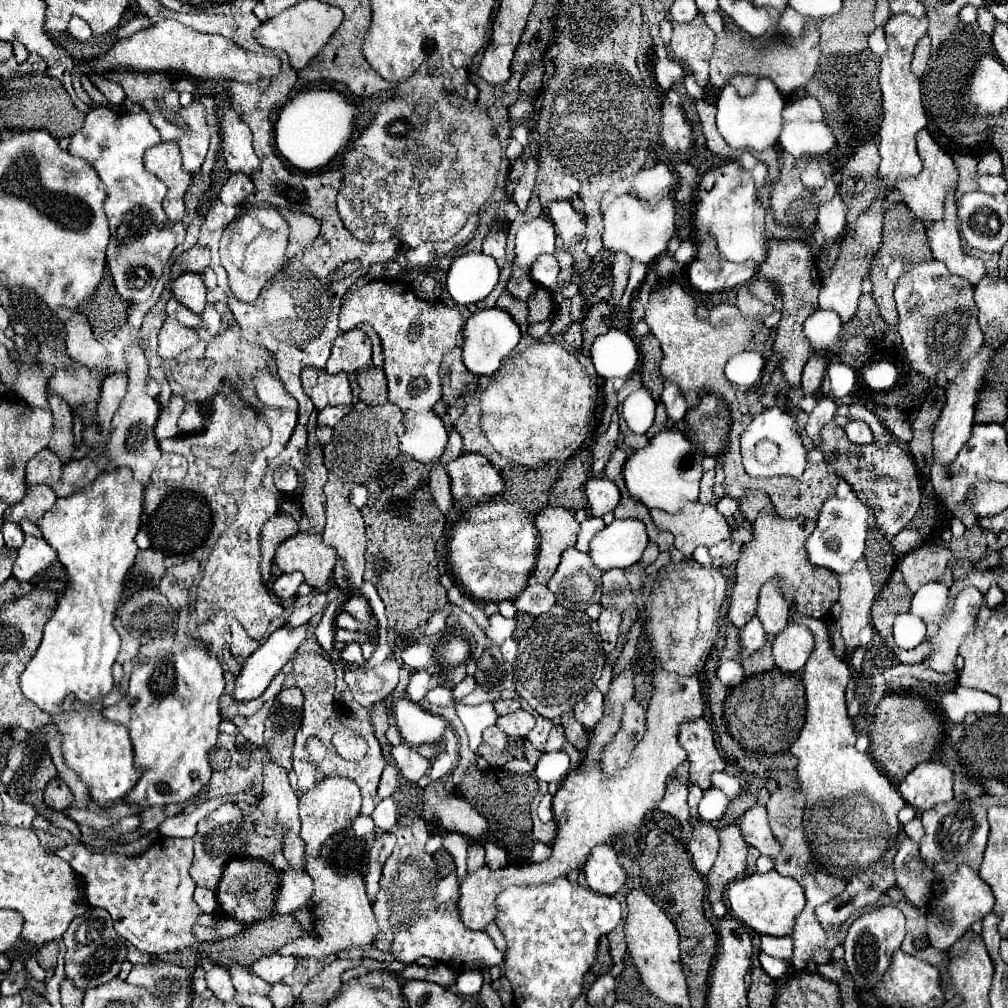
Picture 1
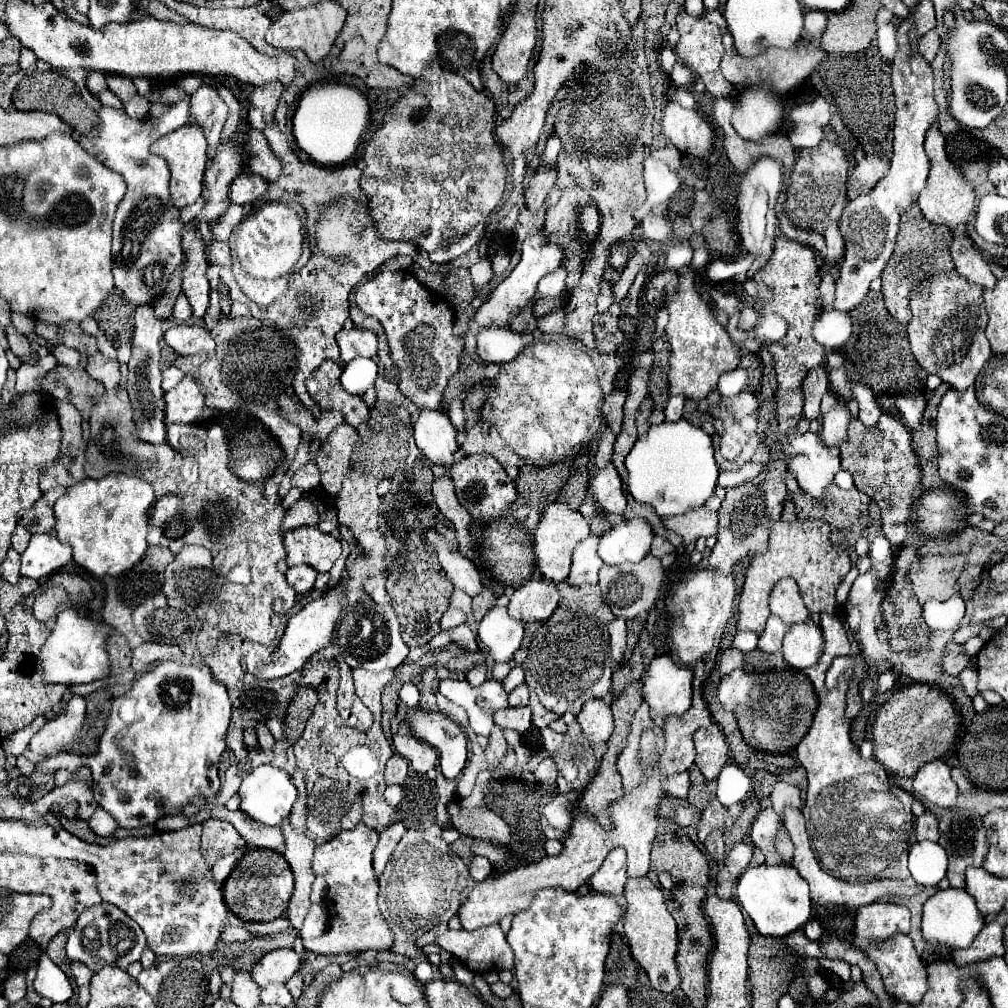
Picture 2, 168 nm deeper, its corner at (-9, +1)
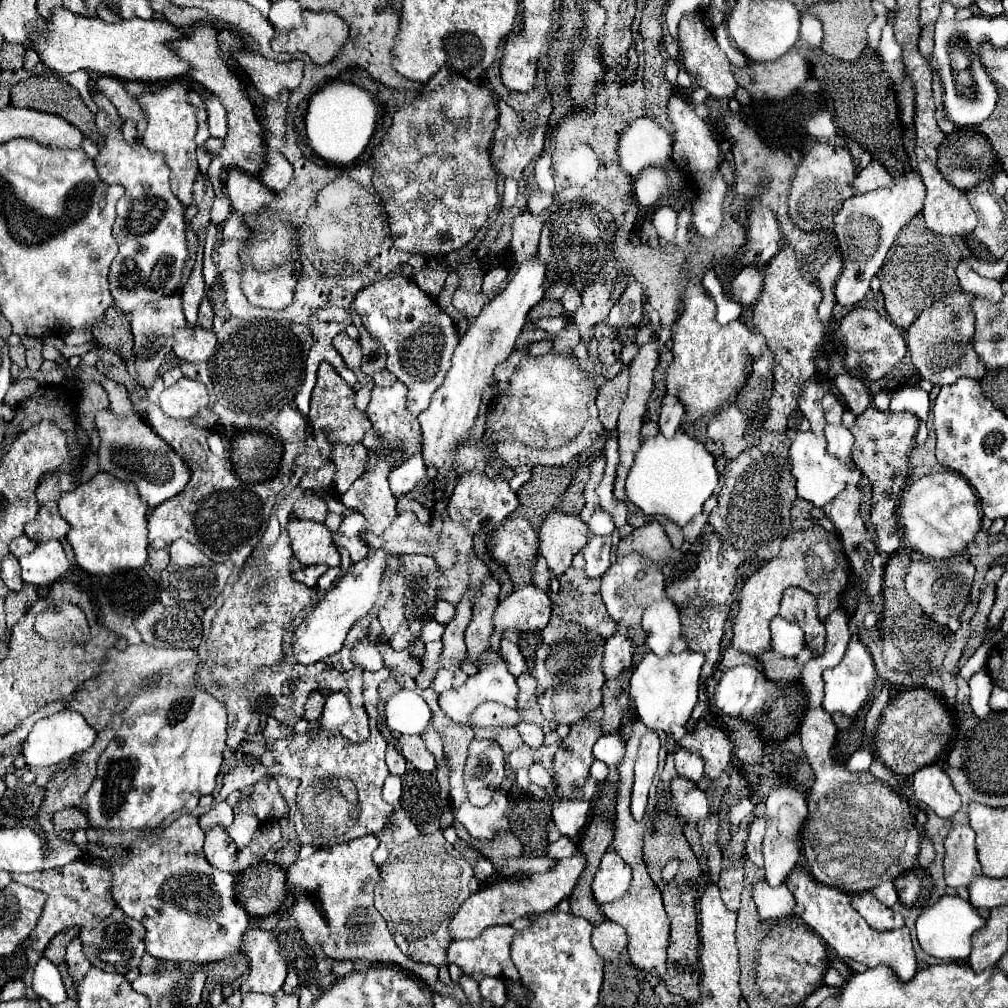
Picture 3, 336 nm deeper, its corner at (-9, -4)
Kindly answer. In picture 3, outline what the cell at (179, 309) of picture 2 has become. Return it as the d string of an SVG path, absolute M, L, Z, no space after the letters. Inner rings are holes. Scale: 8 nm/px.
M177 294L173 296L165 296L157 302L149 302L141 308L137 308L135 312L131 312L131 332L135 338L135 370L137 370L137 384L143 386L145 390L149 390L155 382L155 378L159 376L159 368L163 364L163 358L167 354L171 354L171 342L173 342L173 330L175 328L185 328L187 320L183 316L183 304L181 298L177 298Z

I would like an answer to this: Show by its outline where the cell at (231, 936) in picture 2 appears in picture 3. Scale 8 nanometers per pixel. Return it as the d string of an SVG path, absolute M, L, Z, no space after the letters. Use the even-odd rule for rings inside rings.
M249 930L243 934L241 950L251 960L251 974L241 984L241 994L247 992L279 992L285 978L287 978L287 964L279 954L279 944L275 942L275 936L265 930Z

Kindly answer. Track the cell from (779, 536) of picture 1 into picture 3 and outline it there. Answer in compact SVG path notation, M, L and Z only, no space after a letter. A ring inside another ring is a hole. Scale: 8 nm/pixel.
M813 526L801 532L793 530L783 540L779 554L747 578L741 590L739 614L733 626L733 648L745 654L761 654L769 650L771 646L769 622L777 616L781 594L789 586L799 586L805 592L813 594L819 604L817 608L819 618L825 620L833 610L839 608L839 598L841 598L843 586L847 584L847 578L849 578L849 562L841 550L837 534L827 532L821 526ZM843 574L845 574L845 582L843 582Z

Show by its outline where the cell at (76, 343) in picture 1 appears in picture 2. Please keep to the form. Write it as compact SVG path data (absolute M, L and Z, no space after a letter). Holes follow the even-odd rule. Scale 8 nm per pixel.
M97 353L89 359L85 369L87 369L87 373L91 373L93 379L101 381L107 389L117 389L119 387L121 373L119 373L119 363L117 361L111 361L111 359L103 357L101 353Z

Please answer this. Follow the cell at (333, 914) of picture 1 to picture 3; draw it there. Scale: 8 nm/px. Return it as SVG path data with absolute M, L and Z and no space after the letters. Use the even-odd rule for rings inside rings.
M373 834L349 840L339 846L329 846L315 850L305 860L297 860L287 868L287 890L293 892L293 888L301 886L307 894L315 896L317 902L323 908L325 920L331 928L329 940L323 944L325 956L333 960L359 960L365 958L369 962L389 962L389 964L399 964L411 972L415 972L419 978L425 982L433 984L437 980L437 966L431 964L415 964L403 952L399 952L391 932L383 916L375 910L373 906L373 888L379 880L379 870L371 858L373 850L377 848L379 840Z

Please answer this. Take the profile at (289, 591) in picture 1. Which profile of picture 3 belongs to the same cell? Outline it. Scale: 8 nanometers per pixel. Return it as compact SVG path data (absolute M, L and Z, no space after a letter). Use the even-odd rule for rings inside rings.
M305 566L305 568L297 570L297 572L293 572L293 580L303 582L309 588L315 588L317 586L317 580L319 580L319 576L323 572L327 572L325 566Z

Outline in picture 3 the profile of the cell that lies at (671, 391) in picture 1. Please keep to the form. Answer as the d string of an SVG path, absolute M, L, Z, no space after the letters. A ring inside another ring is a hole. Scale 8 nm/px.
M677 402L677 404L673 404L673 406L663 406L663 408L661 408L659 428L661 428L661 432L663 432L667 438L671 438L671 436L677 432L683 414L685 414L685 410L683 410L683 404L681 404L681 402Z

